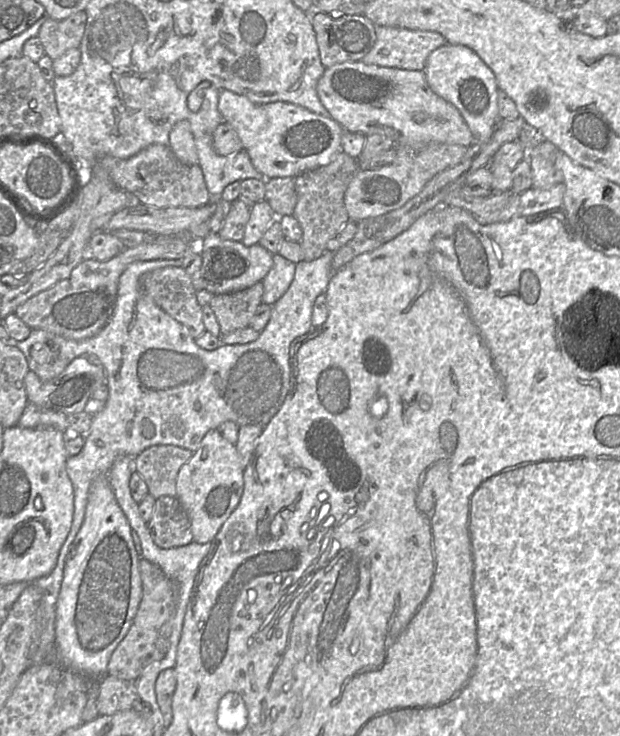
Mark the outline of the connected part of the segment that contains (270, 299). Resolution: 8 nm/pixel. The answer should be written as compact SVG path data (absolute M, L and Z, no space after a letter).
M273 254L273 266L261 281L264 286L262 303L274 305L289 288L295 273L295 265L279 254Z

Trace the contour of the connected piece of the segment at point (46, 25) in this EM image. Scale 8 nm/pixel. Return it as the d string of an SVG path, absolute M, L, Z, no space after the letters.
M84 11L72 13L60 20L47 17L37 34L45 54L53 60L71 48L78 48L85 24Z

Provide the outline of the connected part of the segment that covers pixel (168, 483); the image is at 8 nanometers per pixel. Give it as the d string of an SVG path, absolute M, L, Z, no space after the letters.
M153 445L133 458L133 471L138 472L155 499L176 497L178 471L193 452L174 445Z

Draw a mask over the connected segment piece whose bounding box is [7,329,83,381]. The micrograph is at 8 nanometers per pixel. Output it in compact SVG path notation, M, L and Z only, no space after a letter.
M32 329L23 341L8 339L7 344L17 347L25 356L29 370L42 381L58 376L76 357L81 356L79 344L83 340L70 340L53 333Z

